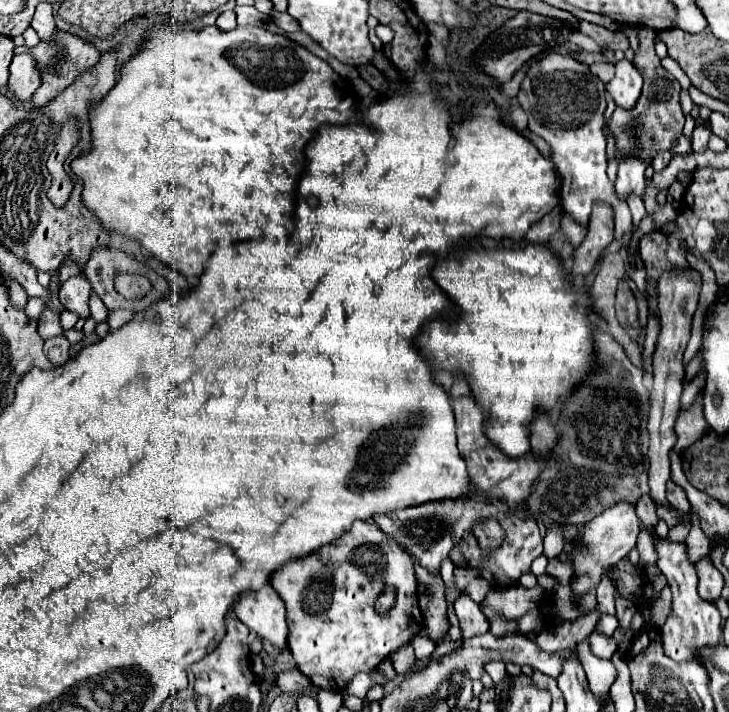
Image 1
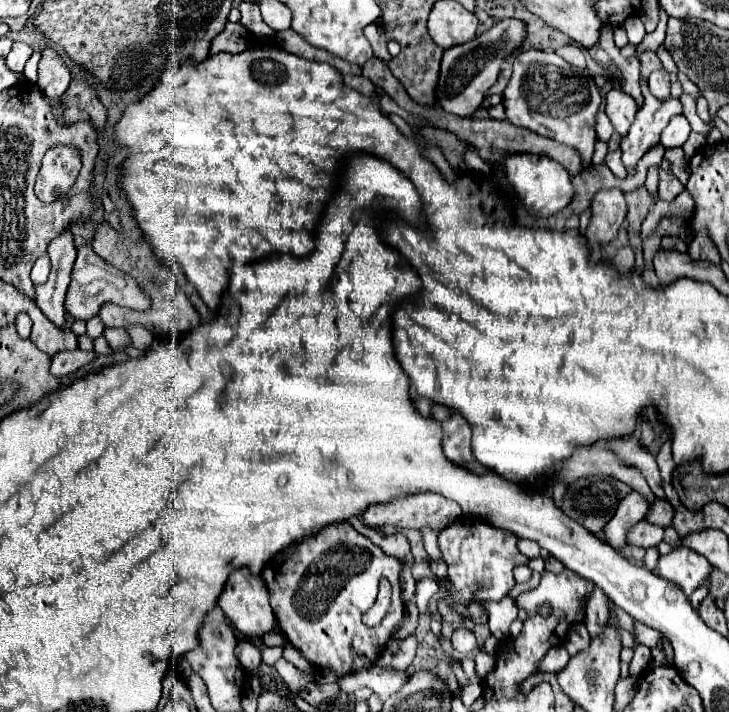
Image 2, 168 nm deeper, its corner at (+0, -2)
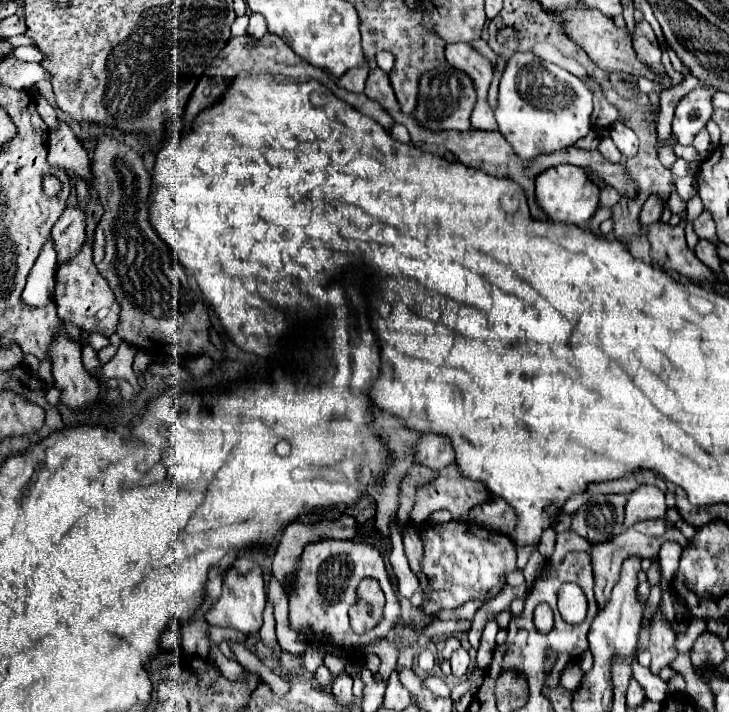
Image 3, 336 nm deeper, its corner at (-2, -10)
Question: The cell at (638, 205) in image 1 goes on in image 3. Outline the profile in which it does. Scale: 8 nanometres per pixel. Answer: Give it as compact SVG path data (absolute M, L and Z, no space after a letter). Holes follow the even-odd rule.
M608 136L600 138L600 146L598 146L598 152L602 152L602 156L604 156L604 158L608 158L610 162L622 162L622 154L618 152L616 144L614 144L614 142L612 142Z

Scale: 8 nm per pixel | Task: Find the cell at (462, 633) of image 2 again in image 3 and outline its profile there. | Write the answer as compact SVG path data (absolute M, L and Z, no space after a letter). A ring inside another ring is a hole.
M458 648L454 650L452 658L450 658L450 666L452 666L452 674L454 676L464 676L468 672L468 664L470 664L470 658L468 658L468 652L464 648Z

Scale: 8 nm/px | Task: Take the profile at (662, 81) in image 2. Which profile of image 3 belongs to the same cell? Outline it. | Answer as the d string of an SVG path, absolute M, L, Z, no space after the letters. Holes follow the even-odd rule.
M636 20L636 28L632 34L632 42L634 42L634 50L640 56L640 60L644 64L648 64L652 70L666 74L660 58L662 58L662 50L658 44L658 38L654 34L654 30L650 28L650 24L646 20Z

